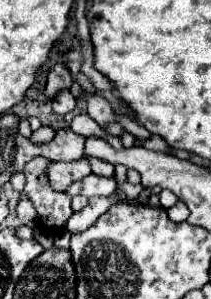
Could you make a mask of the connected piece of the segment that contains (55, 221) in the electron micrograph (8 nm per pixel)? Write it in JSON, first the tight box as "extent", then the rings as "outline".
{"extent":[23,157,71,229],"outline":[[[37,157],[29,161],[23,169],[25,187],[23,195],[33,203],[39,213],[39,221],[47,229],[61,229],[71,217],[71,197],[65,193],[57,193],[51,189],[45,169],[51,161],[45,157]]]}

